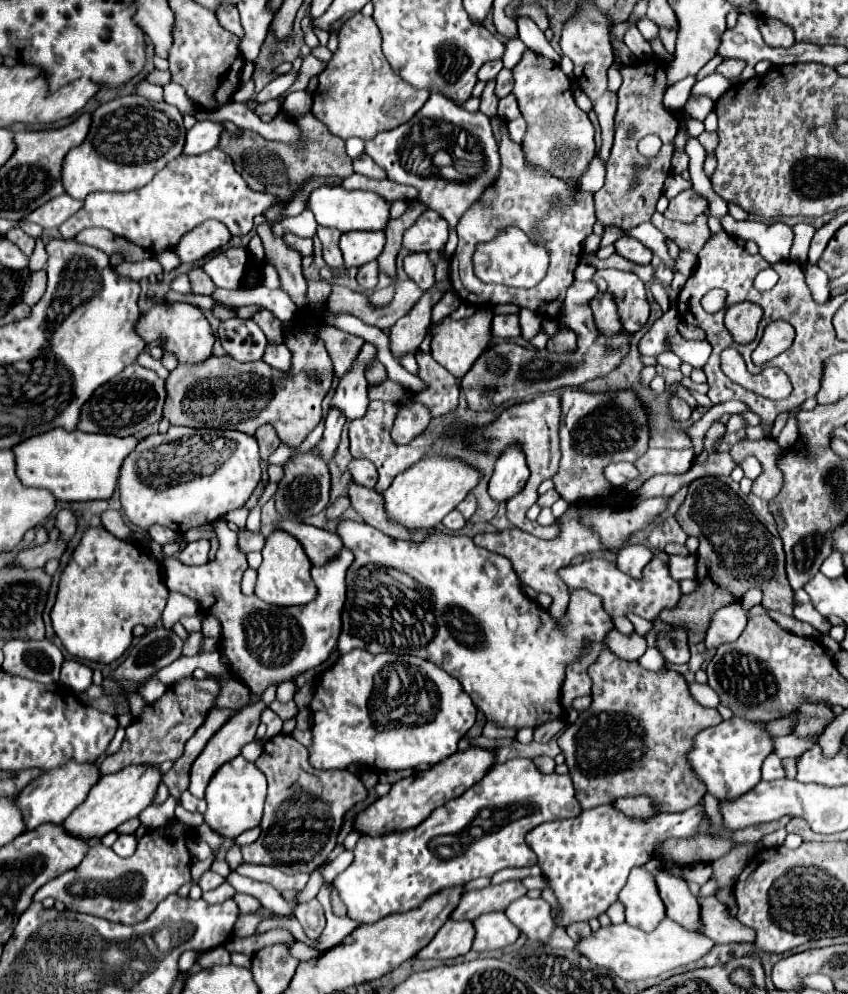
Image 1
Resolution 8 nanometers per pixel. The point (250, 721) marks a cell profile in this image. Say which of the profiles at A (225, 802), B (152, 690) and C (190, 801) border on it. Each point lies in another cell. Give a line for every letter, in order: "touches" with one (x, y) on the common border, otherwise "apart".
A: touches (215, 772)
B: apart
C: touches (193, 794)

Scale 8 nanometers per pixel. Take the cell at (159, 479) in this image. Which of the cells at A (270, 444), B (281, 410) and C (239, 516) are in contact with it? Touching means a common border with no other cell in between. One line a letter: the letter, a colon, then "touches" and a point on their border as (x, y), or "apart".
A: touches (258, 446)
B: touches (214, 428)
C: touches (233, 510)

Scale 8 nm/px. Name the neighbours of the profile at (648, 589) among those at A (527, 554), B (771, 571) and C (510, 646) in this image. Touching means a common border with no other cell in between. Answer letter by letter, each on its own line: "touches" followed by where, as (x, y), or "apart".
A: touches (561, 577)
B: touches (671, 608)
C: touches (598, 599)

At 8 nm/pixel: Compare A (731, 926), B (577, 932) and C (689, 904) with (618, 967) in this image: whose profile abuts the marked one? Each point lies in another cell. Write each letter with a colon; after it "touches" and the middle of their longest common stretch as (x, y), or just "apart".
A: touches (709, 936)
B: touches (585, 937)
C: touches (681, 924)

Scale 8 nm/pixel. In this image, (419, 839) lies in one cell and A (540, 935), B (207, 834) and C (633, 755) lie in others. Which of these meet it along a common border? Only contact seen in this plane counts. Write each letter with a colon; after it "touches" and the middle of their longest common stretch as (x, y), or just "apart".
A: apart
B: apart
C: touches (574, 791)

